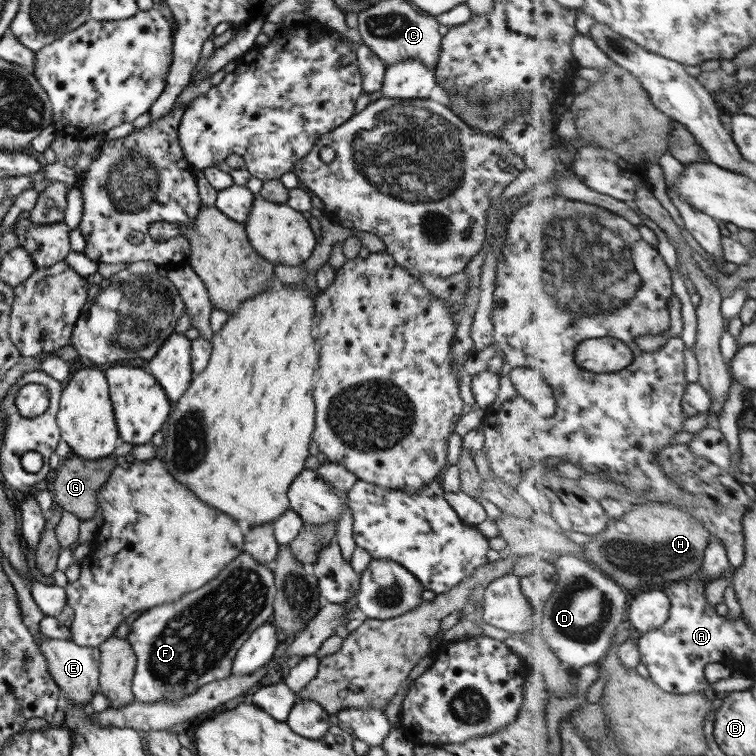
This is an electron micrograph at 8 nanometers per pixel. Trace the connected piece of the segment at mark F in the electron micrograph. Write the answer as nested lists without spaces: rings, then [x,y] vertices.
[[[239,553],[225,568],[207,584],[197,590],[183,594],[181,598],[153,606],[143,611],[129,627],[124,637],[136,655],[136,668],[131,683],[131,694],[137,702],[160,702],[171,700],[179,702],[181,698],[193,694],[199,686],[223,680],[231,674],[231,665],[237,649],[246,638],[272,615],[272,600],[276,588],[272,570],[257,564],[249,554]]]

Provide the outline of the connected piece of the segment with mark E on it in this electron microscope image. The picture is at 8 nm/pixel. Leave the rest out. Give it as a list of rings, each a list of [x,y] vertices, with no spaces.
[[[41,632],[35,642],[47,662],[48,672],[55,681],[60,696],[75,705],[89,704],[93,694],[98,690],[99,649],[77,646],[69,640],[49,638]]]

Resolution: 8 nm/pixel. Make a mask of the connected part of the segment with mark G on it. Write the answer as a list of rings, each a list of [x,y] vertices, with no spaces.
[[[68,455],[60,462],[59,471],[53,478],[54,508],[69,512],[79,520],[89,520],[97,510],[97,490],[107,482],[109,472],[115,468],[116,456],[109,456],[97,460],[87,460],[81,457]]]

